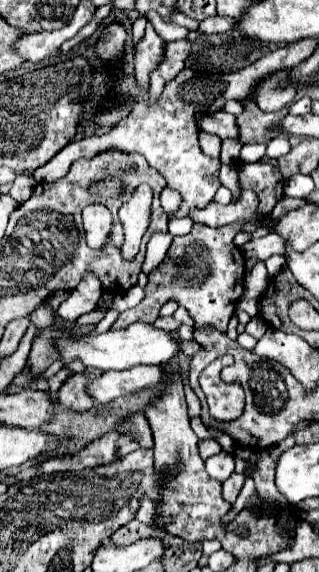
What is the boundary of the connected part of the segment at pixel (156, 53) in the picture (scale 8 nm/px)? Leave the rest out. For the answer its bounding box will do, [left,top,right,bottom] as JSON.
[134,23,164,91]

